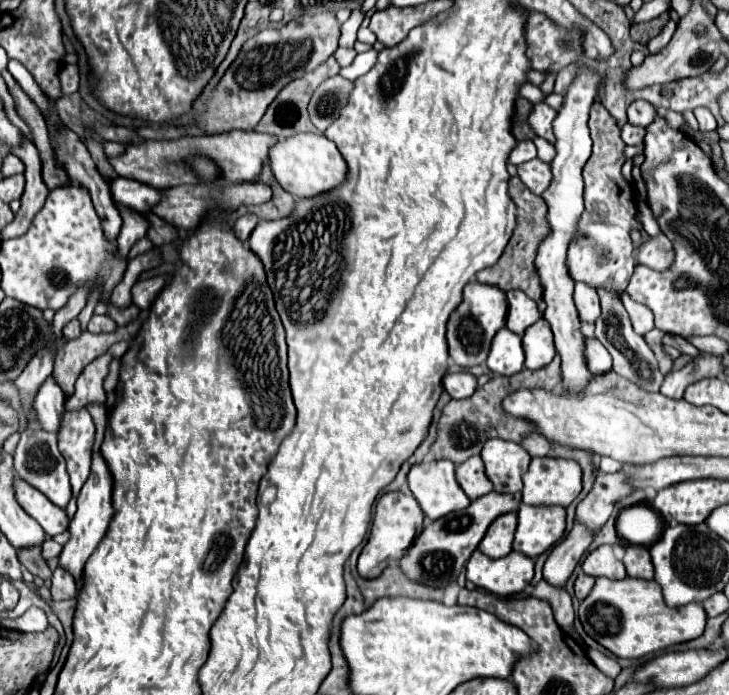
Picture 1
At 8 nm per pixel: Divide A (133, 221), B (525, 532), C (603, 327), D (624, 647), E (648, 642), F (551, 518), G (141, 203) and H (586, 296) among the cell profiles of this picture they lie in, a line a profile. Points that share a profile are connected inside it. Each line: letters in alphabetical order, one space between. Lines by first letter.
A
B F
C
D E
G
H

